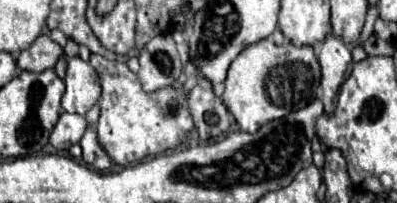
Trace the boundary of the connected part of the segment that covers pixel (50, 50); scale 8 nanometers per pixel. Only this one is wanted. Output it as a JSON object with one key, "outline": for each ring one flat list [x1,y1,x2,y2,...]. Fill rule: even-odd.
{"outline":[[41,35,33,41,29,49,19,53,17,65,25,71,45,71,45,69,53,69,61,55,63,55,63,49,47,35]]}

